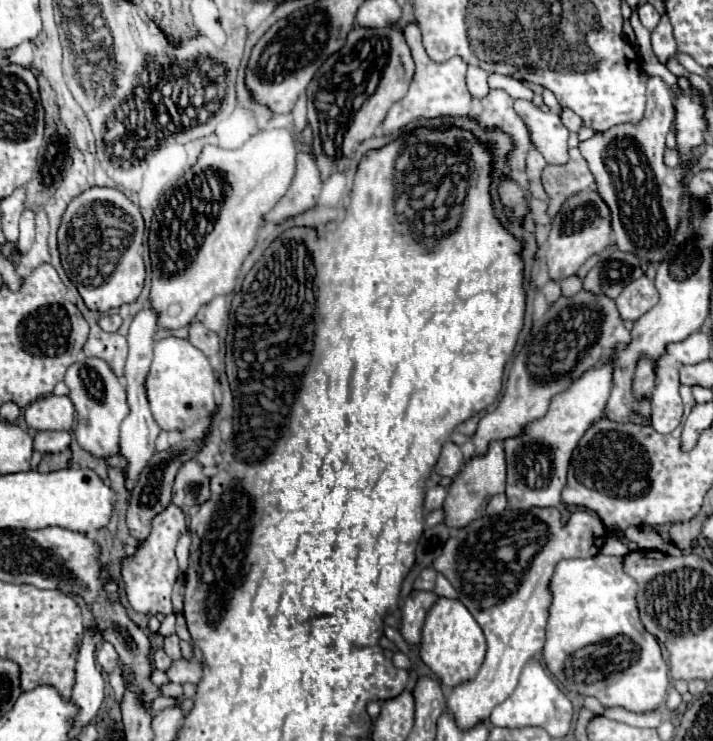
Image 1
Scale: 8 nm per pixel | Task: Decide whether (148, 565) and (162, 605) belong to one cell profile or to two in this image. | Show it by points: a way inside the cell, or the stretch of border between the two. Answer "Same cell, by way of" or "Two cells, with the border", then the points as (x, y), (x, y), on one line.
Same cell, by way of (148, 600)

